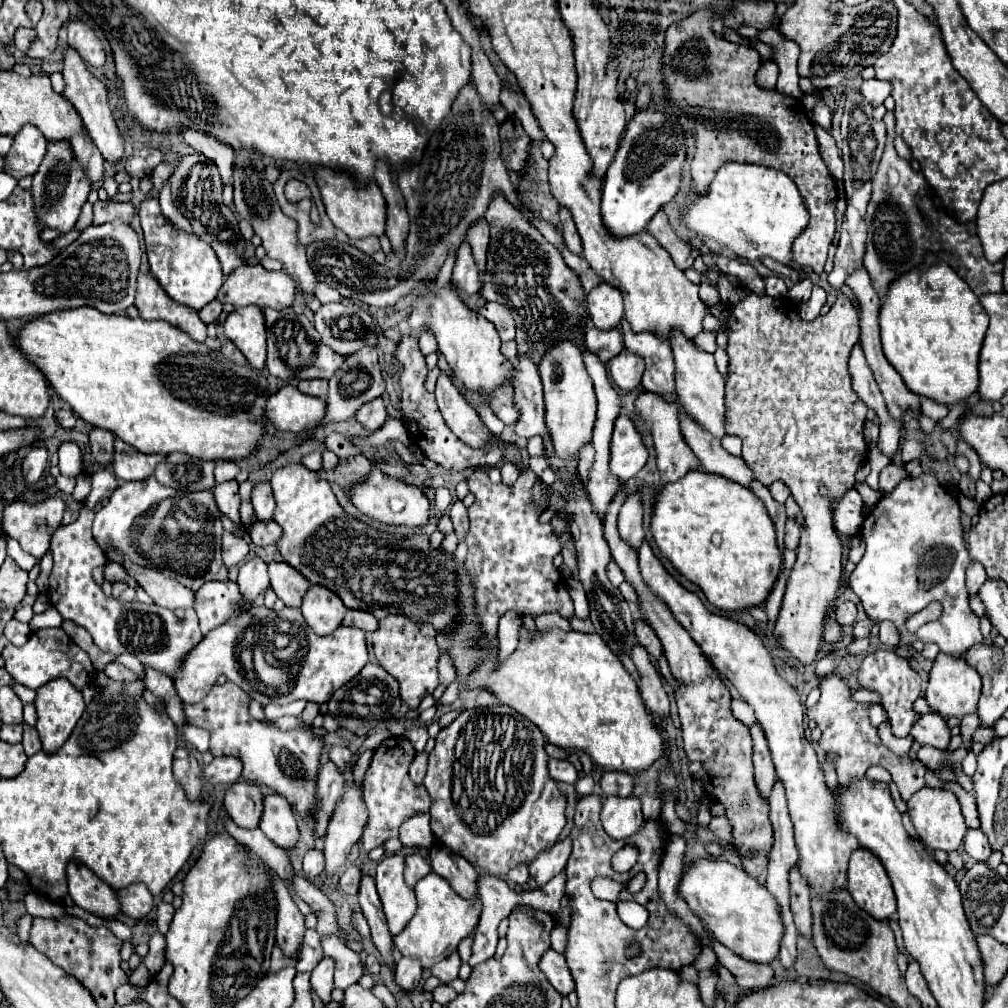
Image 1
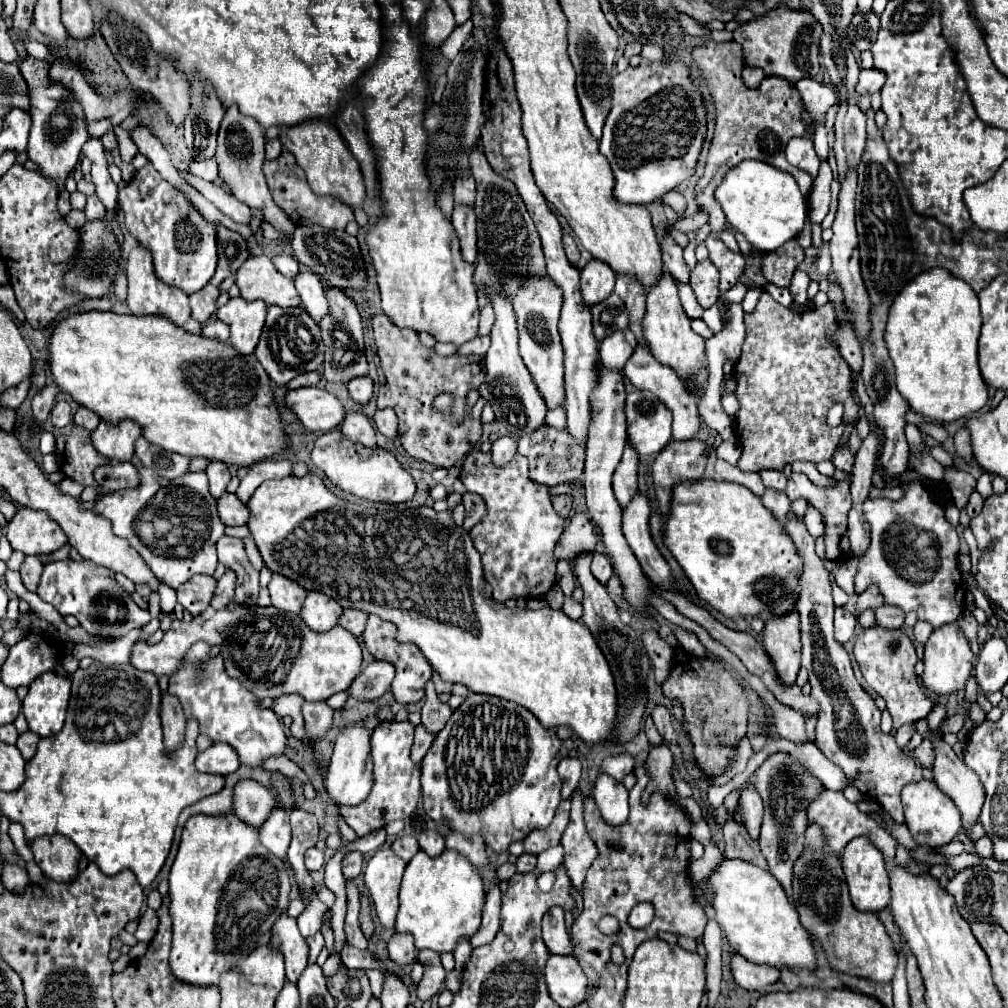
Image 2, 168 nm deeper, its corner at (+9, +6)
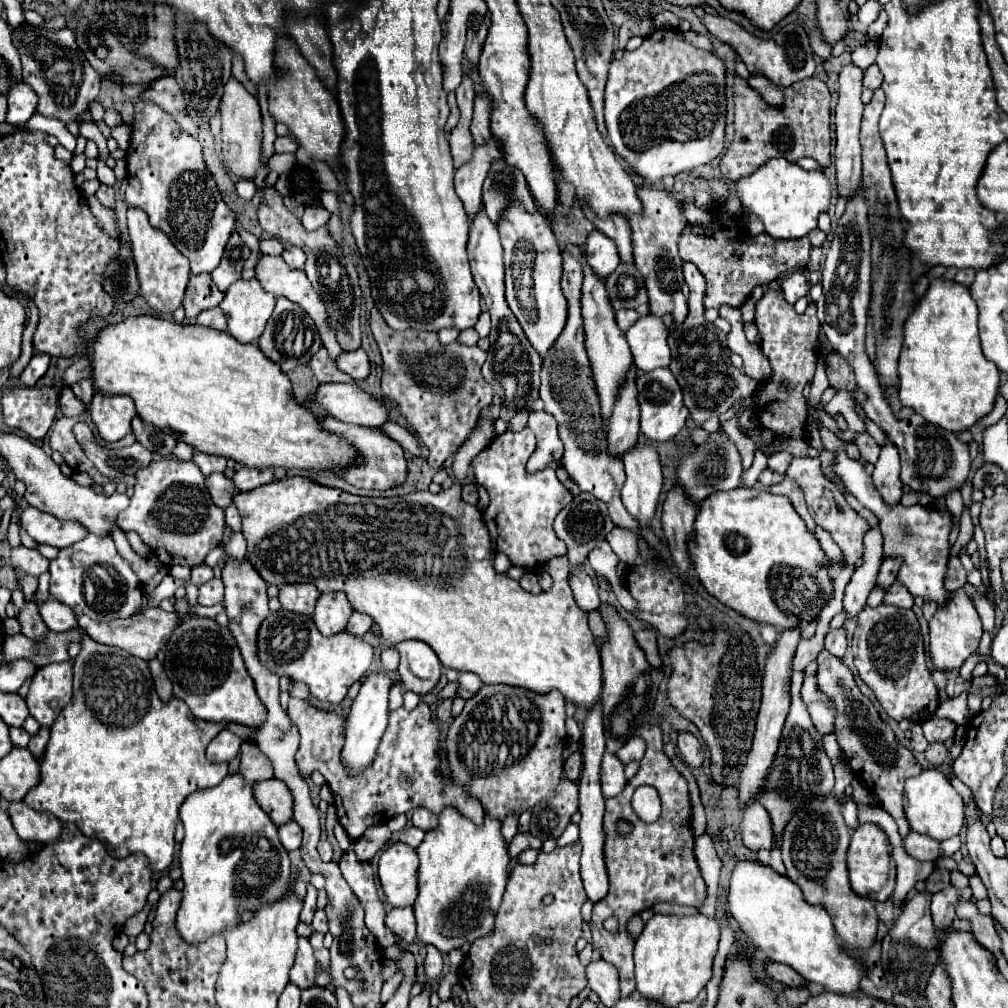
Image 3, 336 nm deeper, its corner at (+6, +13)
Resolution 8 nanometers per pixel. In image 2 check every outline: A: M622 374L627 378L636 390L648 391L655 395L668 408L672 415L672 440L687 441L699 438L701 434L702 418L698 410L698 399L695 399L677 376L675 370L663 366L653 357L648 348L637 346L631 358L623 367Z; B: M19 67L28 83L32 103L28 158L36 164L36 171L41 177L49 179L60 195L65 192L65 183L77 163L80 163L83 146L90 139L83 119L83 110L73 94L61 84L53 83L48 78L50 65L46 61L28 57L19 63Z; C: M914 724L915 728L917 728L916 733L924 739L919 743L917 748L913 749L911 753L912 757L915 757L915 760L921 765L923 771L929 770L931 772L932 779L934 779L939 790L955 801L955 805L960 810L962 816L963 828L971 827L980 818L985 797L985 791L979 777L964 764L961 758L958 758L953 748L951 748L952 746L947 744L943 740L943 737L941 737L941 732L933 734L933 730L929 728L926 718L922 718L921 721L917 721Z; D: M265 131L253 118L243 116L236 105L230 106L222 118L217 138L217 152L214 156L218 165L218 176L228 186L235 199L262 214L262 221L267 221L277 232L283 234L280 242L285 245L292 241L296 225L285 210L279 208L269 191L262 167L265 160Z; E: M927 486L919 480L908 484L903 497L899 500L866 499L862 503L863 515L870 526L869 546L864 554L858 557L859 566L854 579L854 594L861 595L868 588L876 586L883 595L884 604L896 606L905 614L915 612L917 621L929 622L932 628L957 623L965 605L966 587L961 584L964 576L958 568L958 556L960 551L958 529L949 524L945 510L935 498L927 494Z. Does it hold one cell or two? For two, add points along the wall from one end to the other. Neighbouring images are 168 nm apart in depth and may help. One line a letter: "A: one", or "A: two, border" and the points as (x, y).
A: one
B: one
C: two, border (924, 739), (927, 739), (933, 747), (934, 757), (931, 767), (928, 769)
D: one
E: one

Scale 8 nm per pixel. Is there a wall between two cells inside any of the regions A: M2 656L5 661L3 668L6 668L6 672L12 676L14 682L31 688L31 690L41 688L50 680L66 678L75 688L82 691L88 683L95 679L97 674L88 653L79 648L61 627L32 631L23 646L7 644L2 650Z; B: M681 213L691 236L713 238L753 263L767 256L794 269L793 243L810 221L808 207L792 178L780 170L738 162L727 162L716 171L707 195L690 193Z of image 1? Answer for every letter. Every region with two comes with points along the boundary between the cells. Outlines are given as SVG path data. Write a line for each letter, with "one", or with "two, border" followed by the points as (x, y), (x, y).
A: one
B: one

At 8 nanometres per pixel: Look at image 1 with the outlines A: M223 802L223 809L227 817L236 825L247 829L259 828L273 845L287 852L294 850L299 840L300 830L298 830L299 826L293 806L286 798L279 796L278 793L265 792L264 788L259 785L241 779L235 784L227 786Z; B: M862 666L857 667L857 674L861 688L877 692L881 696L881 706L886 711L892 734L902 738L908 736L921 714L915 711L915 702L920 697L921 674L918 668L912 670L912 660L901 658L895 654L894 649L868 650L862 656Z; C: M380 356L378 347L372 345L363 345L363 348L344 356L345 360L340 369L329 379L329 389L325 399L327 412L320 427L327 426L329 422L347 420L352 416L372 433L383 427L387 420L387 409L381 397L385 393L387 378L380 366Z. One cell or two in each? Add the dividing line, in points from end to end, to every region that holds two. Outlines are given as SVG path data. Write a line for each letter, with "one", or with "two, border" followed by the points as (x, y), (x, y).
A: two, border (266, 792), (263, 797), (263, 808), (258, 823), (259, 827)
B: one
C: two, border (380, 397), (374, 397), (366, 401), (354, 413), (355, 415)

